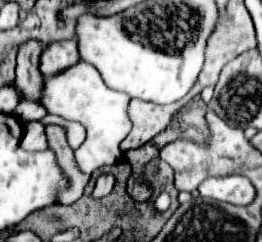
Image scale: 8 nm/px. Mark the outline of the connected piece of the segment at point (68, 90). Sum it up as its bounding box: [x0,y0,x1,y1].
[36,62,132,174]

